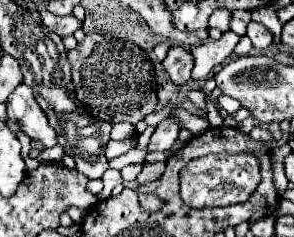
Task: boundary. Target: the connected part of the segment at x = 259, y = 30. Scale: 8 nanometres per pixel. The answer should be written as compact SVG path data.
M250 21L248 25L248 33L246 33L252 41L254 47L258 49L268 49L272 45L272 33L262 25L262 23L256 23L256 21Z

